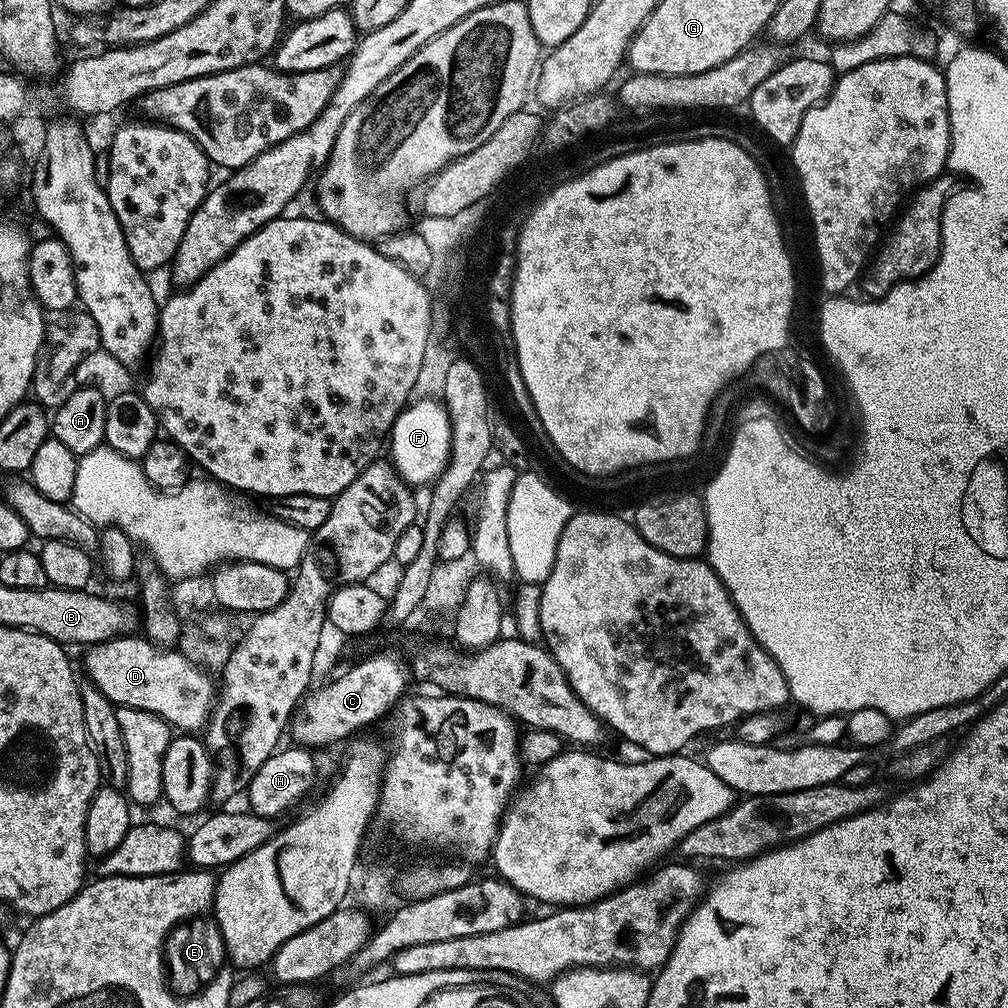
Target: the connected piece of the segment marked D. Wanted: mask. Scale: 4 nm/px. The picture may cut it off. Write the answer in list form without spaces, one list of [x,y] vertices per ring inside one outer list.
[[[125,634],[91,645],[87,652],[91,679],[112,704],[146,710],[188,734],[207,725],[218,695],[217,685],[212,685],[213,677],[205,669],[179,650],[159,648],[140,634]]]

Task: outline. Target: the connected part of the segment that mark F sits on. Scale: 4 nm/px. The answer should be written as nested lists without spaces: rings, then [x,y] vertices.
[[[439,399],[418,400],[409,403],[394,422],[390,433],[390,460],[409,485],[428,486],[437,480],[448,464],[448,455],[452,449],[452,423],[448,417],[448,409]]]

